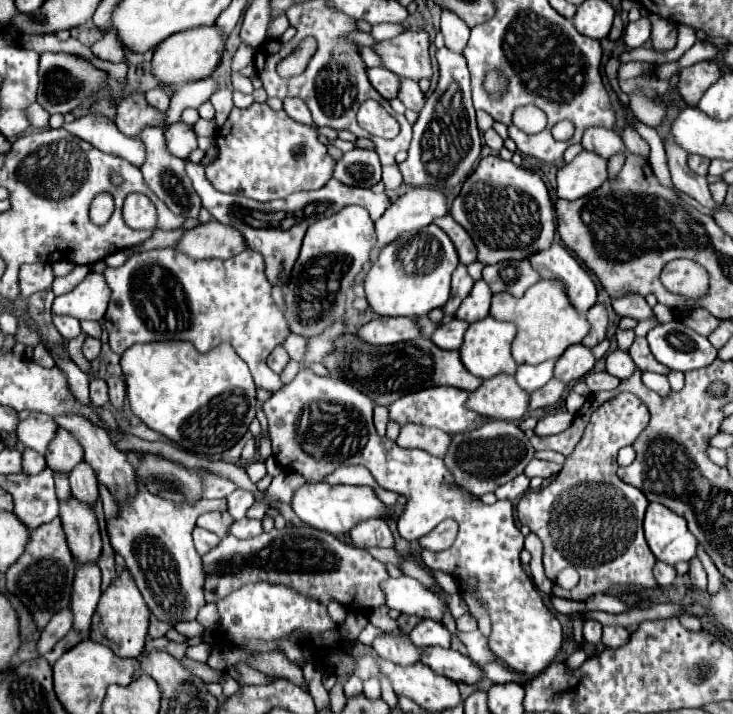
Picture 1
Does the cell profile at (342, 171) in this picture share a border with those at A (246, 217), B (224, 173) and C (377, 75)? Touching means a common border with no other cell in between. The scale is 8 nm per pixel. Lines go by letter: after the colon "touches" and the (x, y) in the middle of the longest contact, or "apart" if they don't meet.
A: touches (349, 185)
B: touches (333, 169)
C: apart

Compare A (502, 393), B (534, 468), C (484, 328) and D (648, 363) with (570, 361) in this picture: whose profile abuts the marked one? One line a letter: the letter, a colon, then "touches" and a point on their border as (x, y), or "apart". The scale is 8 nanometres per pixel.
A: apart
B: apart
C: apart
D: apart

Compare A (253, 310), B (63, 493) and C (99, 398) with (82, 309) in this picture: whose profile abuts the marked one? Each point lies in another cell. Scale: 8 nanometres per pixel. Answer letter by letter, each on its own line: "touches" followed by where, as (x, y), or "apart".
A: touches (110, 295)
B: apart
C: apart

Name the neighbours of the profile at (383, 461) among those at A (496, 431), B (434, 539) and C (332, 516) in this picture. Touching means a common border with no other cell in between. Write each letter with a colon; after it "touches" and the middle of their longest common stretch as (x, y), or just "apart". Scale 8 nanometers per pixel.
A: touches (459, 483)
B: touches (435, 527)
C: touches (314, 482)

